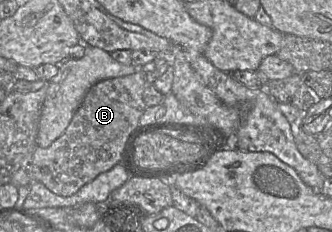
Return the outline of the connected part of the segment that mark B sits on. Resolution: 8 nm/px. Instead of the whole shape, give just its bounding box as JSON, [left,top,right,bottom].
[32,71,146,197]

